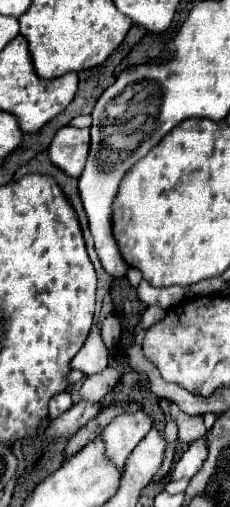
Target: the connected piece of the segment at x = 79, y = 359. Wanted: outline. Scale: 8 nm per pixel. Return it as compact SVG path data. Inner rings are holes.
M92 330L84 348L72 358L70 368L72 370L80 370L84 376L94 376L98 372L106 370L106 356L108 356L108 348L104 346L102 338L100 338L100 330Z

